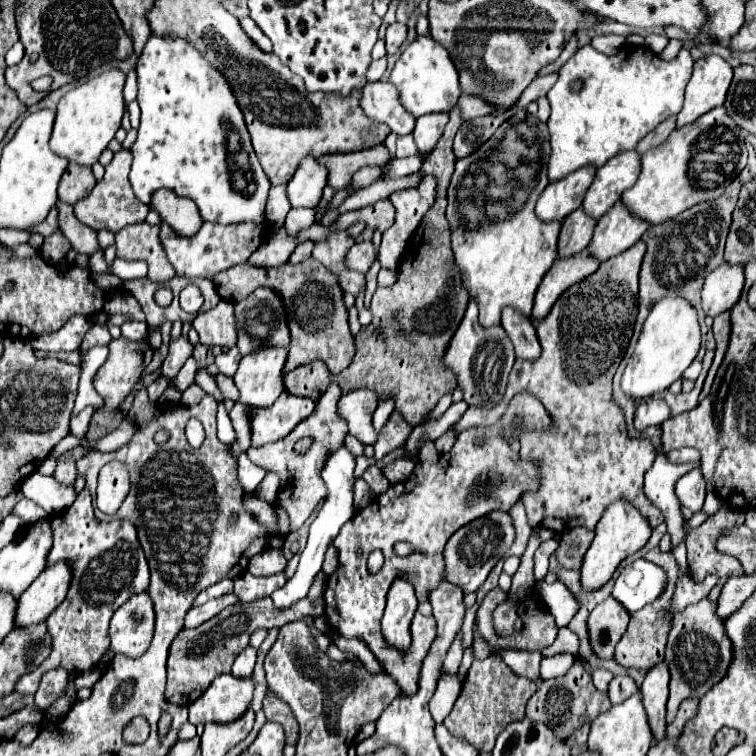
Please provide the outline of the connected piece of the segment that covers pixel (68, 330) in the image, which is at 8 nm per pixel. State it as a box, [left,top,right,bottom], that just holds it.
[31,316,93,352]

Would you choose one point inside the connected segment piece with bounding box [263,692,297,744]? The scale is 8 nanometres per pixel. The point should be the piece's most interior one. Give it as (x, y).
(276, 710)

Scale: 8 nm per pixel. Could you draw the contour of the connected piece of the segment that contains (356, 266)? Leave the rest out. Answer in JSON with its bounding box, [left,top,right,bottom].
[345,242,375,272]

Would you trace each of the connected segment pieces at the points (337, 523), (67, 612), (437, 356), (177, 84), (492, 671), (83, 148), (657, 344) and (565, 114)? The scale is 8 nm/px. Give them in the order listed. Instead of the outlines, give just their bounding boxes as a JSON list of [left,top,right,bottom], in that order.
[[271,446,355,608],[15,492,149,696],[285,110,469,426],[129,34,271,226],[443,654,533,752],[49,70,125,166],[621,296,701,400],[547,44,693,182]]

